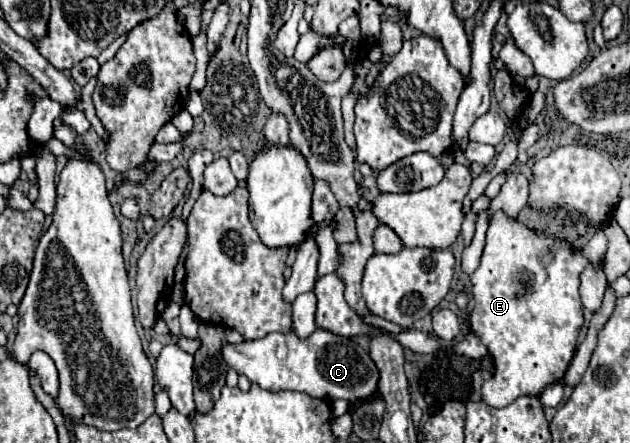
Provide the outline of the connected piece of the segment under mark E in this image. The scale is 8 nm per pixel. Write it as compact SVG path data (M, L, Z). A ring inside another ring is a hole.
M497 210L491 216L479 268L469 276L469 294L473 296L471 328L475 328L475 334L487 346L495 364L495 376L481 386L481 398L485 404L503 408L523 394L539 396L549 384L563 378L585 322L583 304L579 298L579 276L587 266L589 260L583 252L573 250L567 242L561 242L555 236L537 234L517 218L509 218L503 210Z

